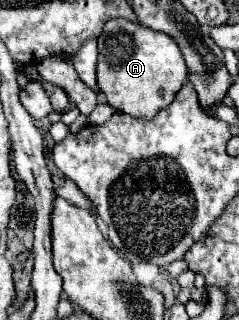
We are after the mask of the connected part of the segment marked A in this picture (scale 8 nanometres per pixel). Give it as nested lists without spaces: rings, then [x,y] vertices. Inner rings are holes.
[[[107,24],[107,28],[103,28],[103,40],[105,44],[99,44],[97,84],[107,98],[107,104],[121,114],[153,120],[161,108],[167,108],[173,102],[173,96],[187,80],[187,66],[179,46],[169,34],[145,28],[141,24],[133,24],[129,34],[109,34]]]

